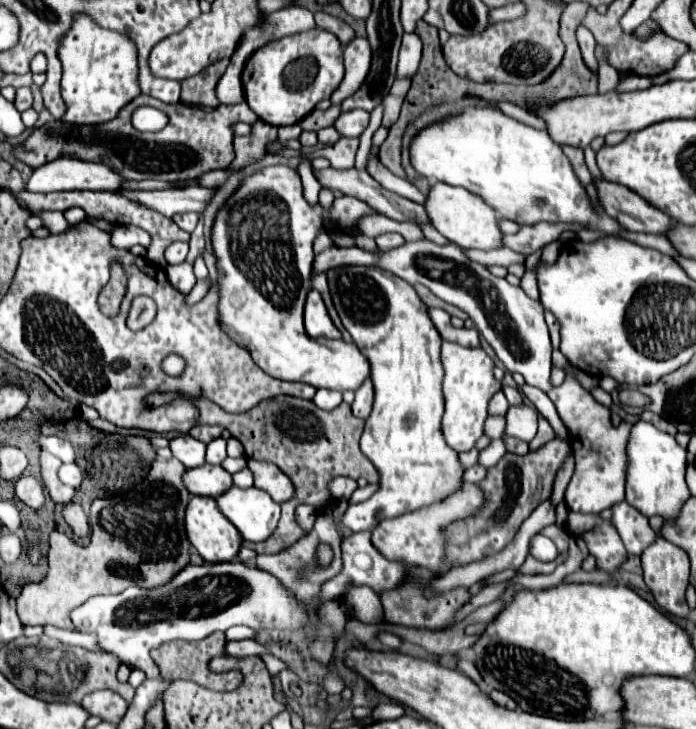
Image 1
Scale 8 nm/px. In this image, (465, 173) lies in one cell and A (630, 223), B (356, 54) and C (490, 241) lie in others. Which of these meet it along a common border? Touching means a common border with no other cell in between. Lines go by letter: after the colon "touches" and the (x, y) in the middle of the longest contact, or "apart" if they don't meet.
A: touches (609, 215)
B: apart
C: touches (470, 192)

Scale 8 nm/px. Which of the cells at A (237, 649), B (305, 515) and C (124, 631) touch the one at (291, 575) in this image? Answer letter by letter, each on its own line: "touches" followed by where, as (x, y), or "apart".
A: apart
B: touches (314, 524)
C: touches (280, 582)

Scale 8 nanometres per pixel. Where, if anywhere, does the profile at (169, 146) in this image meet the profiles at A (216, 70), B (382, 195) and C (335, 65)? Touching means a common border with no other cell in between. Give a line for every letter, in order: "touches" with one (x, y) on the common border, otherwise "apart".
A: touches (199, 105)
B: apart
C: touches (252, 110)

